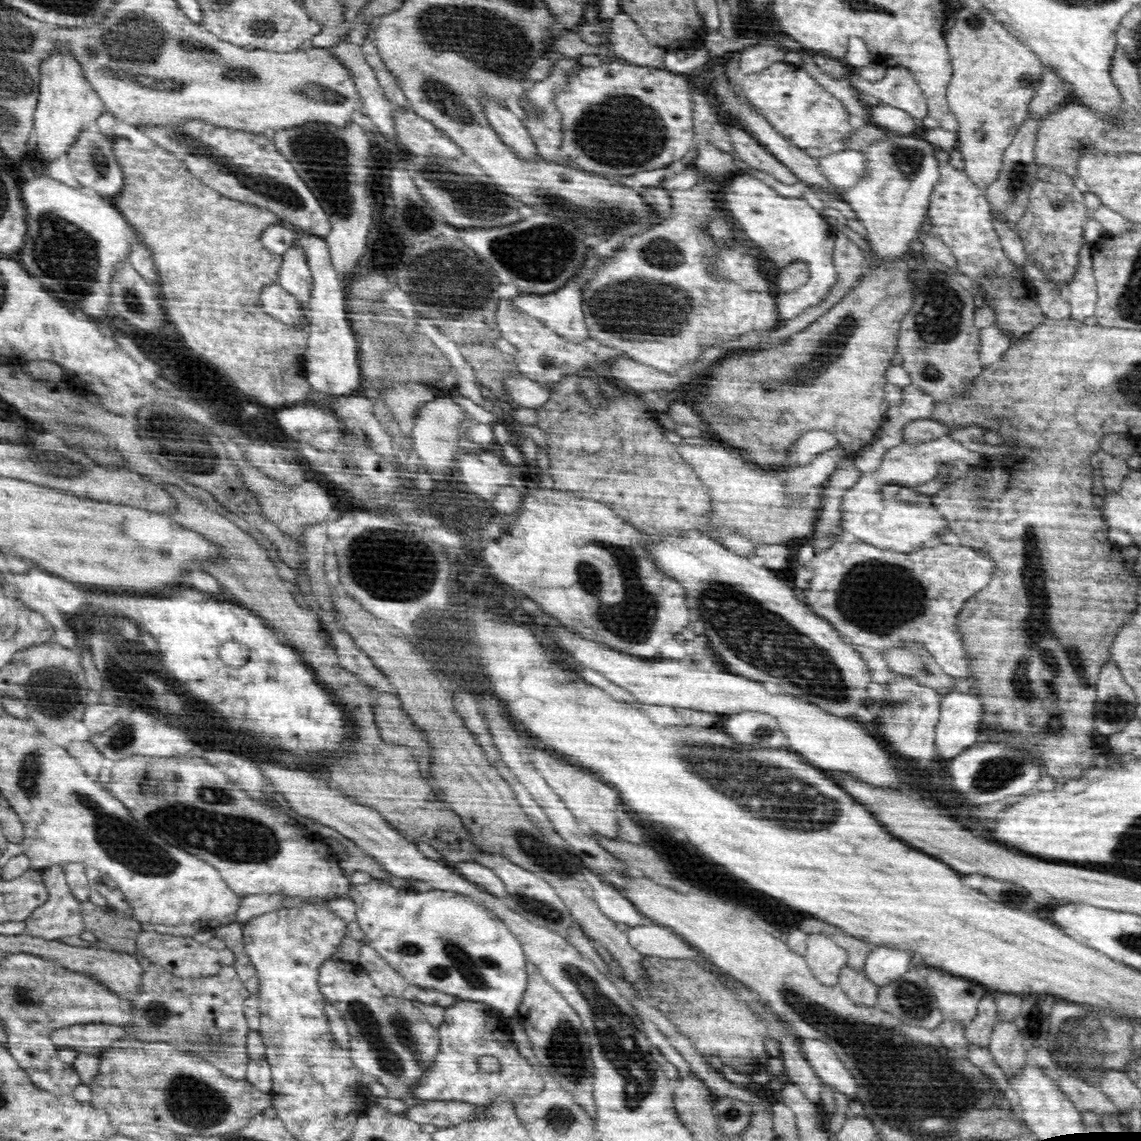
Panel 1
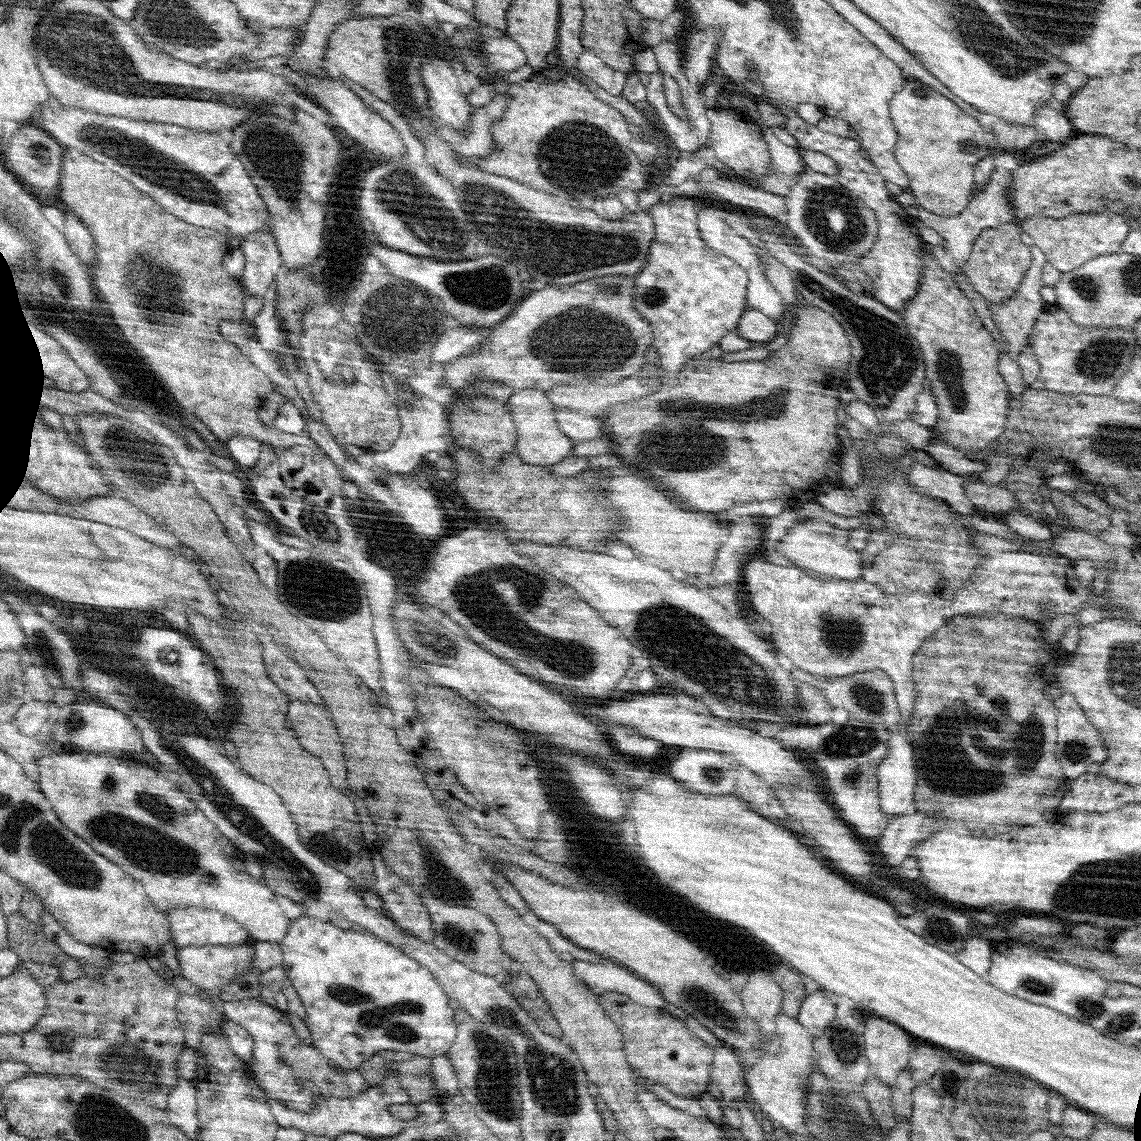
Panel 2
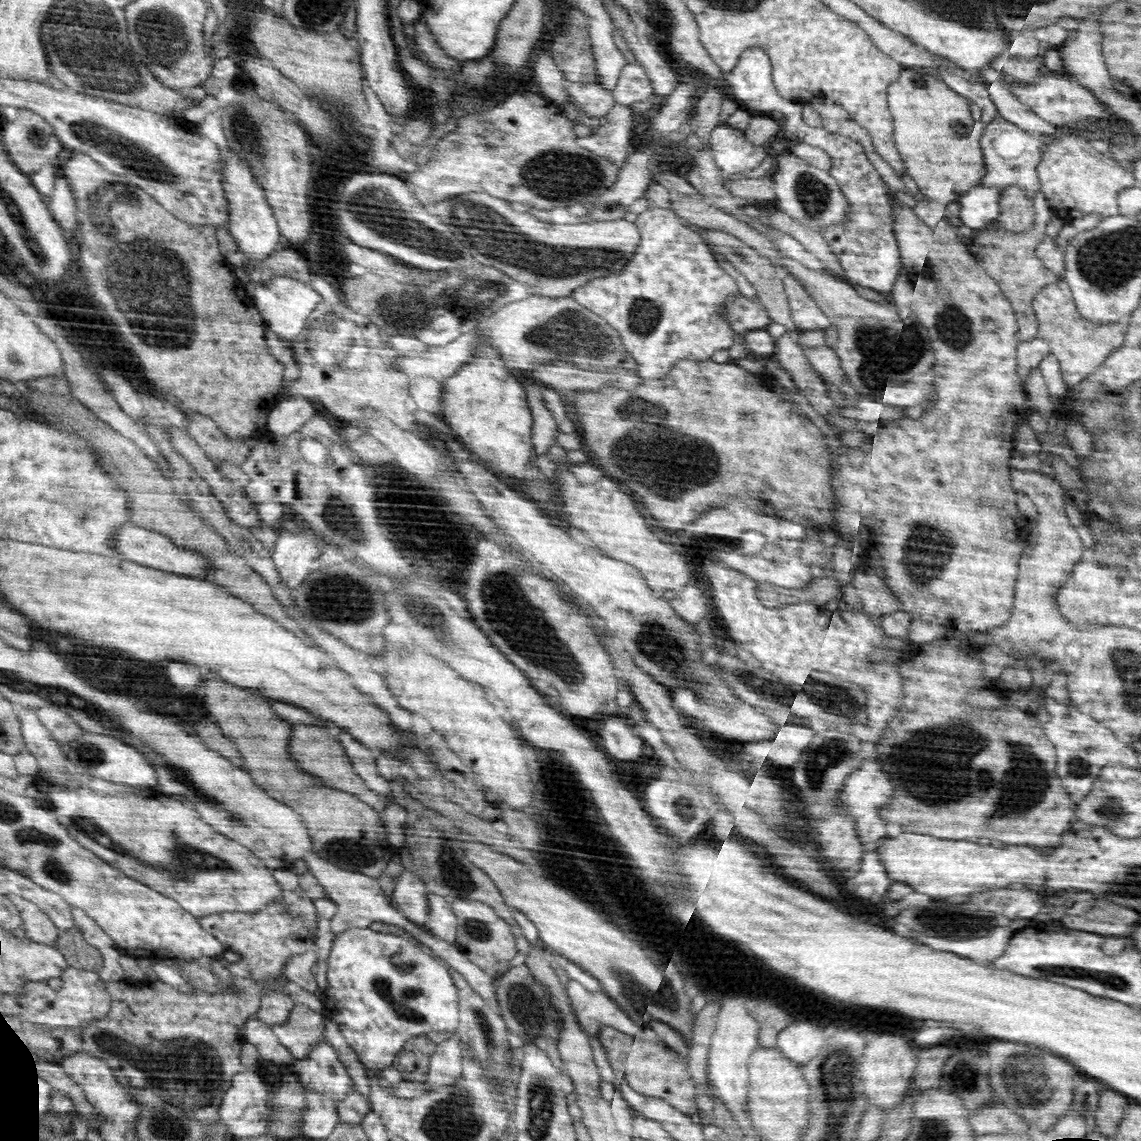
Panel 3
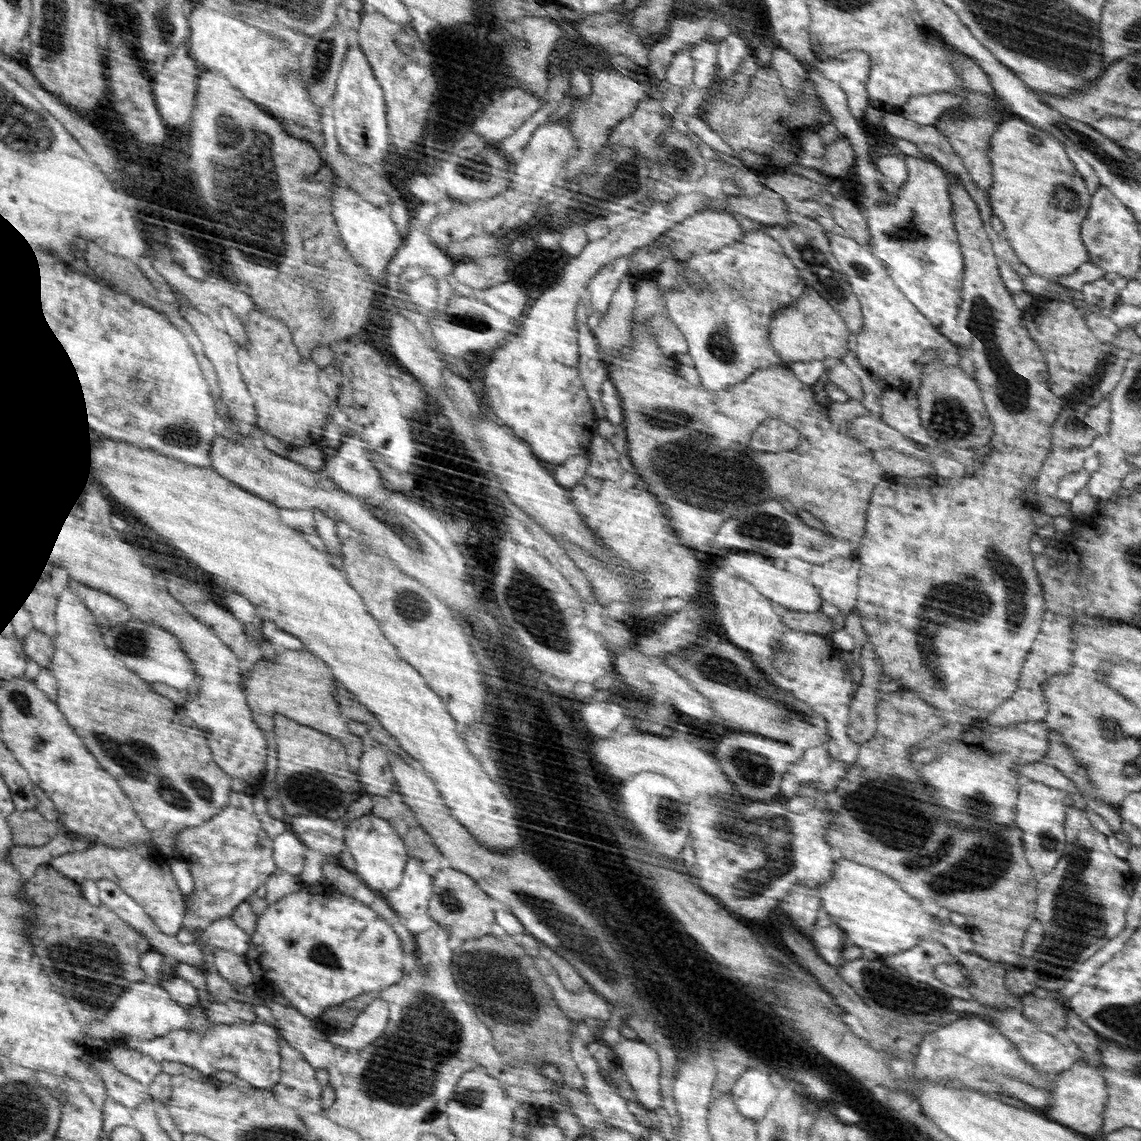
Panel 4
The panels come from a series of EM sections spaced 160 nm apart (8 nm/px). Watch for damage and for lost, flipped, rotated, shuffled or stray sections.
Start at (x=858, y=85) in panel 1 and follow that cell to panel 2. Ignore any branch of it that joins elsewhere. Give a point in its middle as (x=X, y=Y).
(x=895, y=266)

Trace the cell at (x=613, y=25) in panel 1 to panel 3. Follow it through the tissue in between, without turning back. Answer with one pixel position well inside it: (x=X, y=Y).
(x=594, y=101)

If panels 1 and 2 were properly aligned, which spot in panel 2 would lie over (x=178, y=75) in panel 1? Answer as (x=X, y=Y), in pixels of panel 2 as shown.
(x=126, y=85)

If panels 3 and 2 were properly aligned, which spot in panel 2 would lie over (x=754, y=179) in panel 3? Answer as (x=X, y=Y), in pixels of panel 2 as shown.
(x=748, y=171)

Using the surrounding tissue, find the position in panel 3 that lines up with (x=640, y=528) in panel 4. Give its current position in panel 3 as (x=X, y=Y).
(x=603, y=529)

